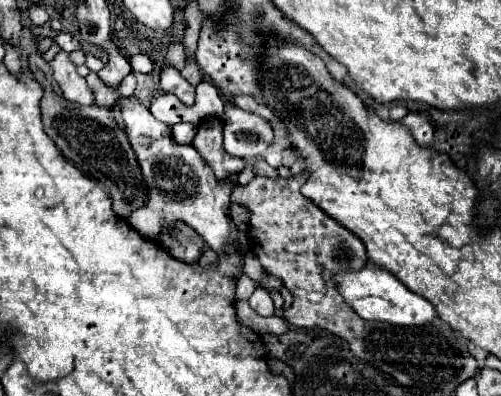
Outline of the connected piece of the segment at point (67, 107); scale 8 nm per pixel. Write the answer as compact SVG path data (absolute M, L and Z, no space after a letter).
M41 52L29 54L27 60L29 60L29 70L43 86L41 116L47 136L57 144L57 148L69 162L73 162L83 174L87 174L91 180L103 184L109 190L113 200L113 212L119 218L129 218L131 212L147 204L147 186L143 184L143 172L137 164L127 134L119 128L117 120L111 120L111 116L107 116L109 110L95 106L81 106L65 100Z

